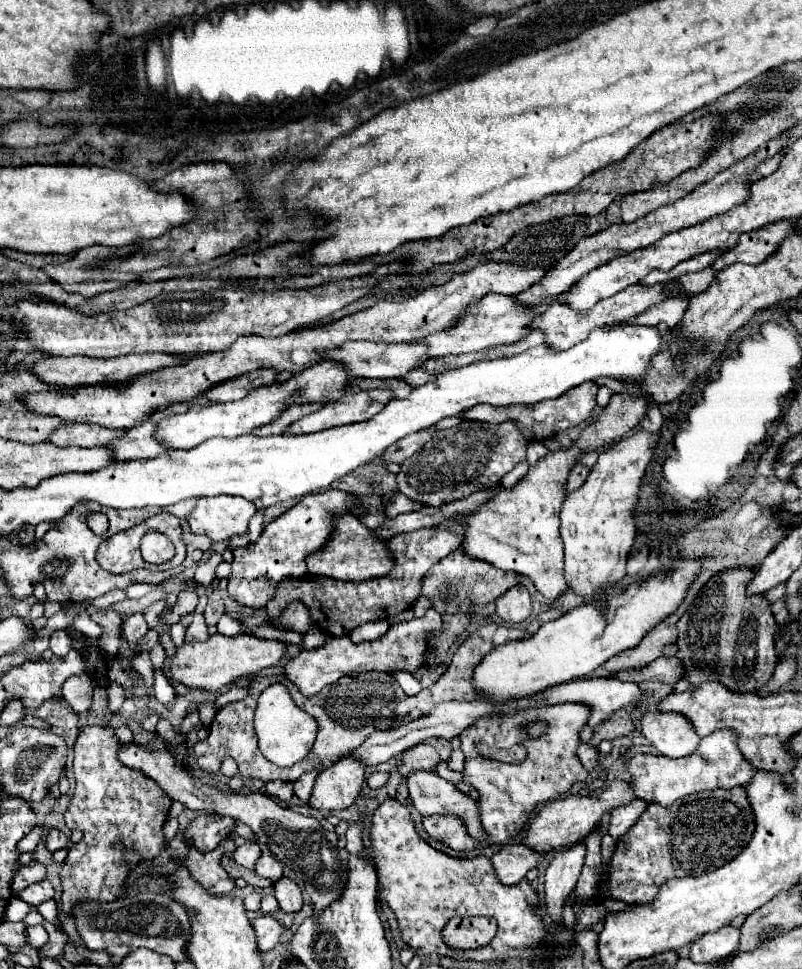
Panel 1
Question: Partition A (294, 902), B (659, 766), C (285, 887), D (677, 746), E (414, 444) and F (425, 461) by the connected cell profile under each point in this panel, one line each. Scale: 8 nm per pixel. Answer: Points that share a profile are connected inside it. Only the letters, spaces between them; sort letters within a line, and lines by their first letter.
A C
B
D
E
F

